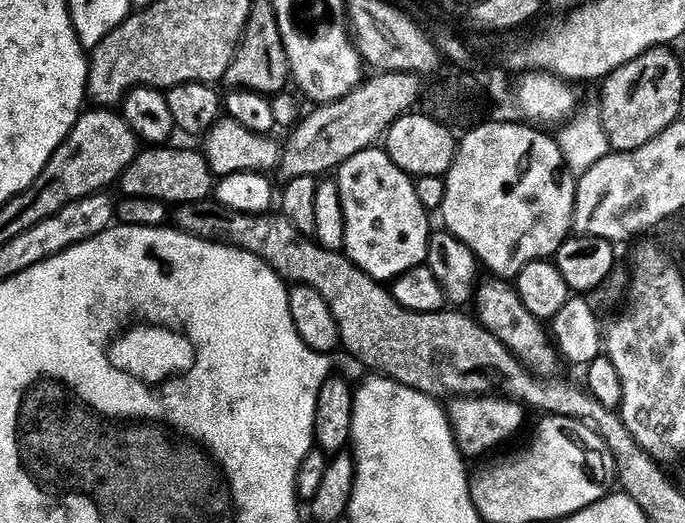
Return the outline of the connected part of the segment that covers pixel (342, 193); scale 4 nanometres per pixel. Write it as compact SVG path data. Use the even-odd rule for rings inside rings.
M372 145L354 154L353 158L348 158L337 168L338 194L344 214L344 245L341 245L340 212L331 196L324 190L319 191L316 197L314 236L323 248L339 251L343 247L345 256L375 282L390 284L427 261L431 231L427 207L424 206L413 180L408 176L408 170L402 167L390 152L382 149L379 145Z

